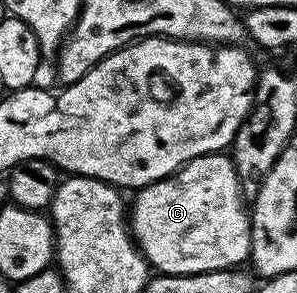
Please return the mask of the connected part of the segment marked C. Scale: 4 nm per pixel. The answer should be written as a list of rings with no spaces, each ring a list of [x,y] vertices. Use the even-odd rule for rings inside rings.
[[[219,152],[216,154],[205,154],[199,158],[193,158],[187,162],[181,170],[177,170],[169,178],[162,178],[159,182],[153,182],[150,186],[143,186],[141,190],[133,195],[132,205],[128,210],[128,221],[131,231],[134,235],[135,242],[138,243],[138,248],[145,256],[146,261],[158,274],[207,274],[213,270],[228,270],[238,268],[249,259],[250,256],[250,216],[248,206],[242,203],[242,186],[238,183],[240,173],[234,167],[234,160],[225,153]]]

